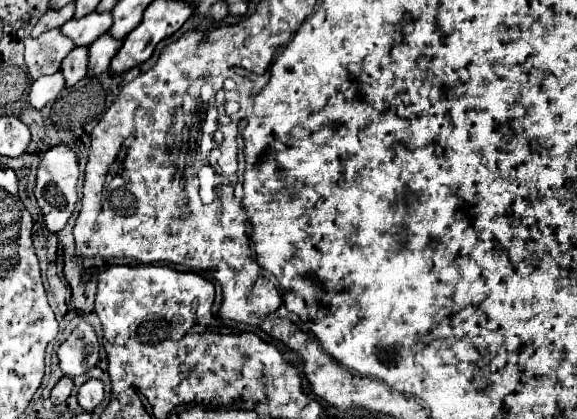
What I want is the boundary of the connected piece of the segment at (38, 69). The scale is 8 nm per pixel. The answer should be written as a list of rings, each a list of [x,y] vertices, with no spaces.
[[[50,29],[36,39],[28,37],[24,45],[26,45],[24,57],[28,65],[28,75],[32,79],[56,73],[64,57],[74,49],[74,43],[66,35],[62,35],[60,29]]]

